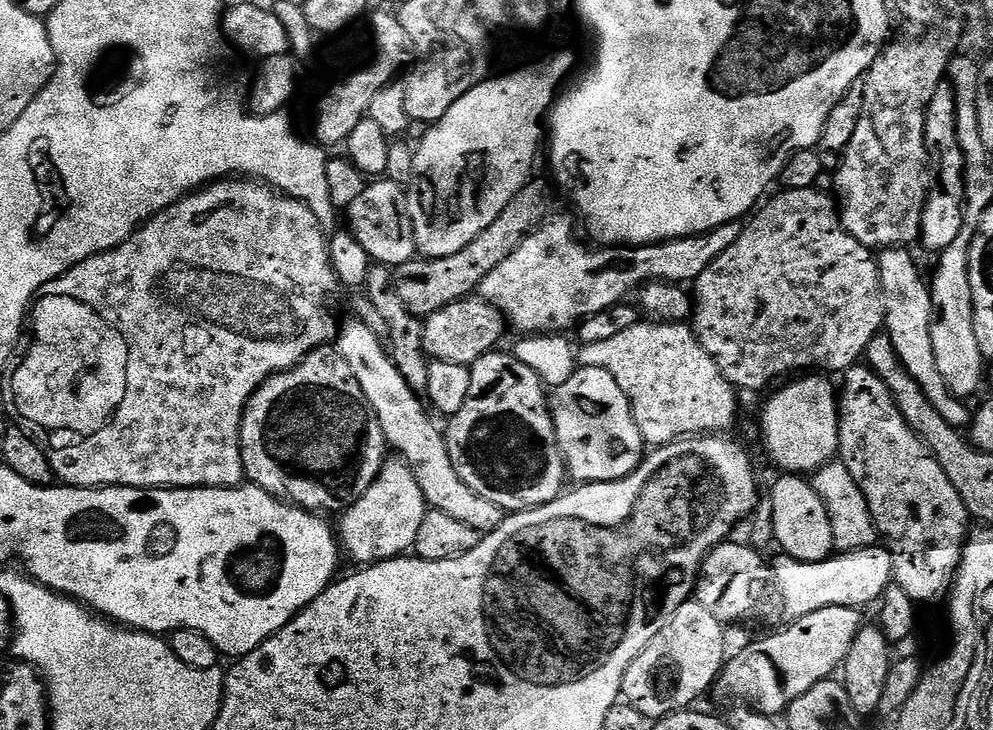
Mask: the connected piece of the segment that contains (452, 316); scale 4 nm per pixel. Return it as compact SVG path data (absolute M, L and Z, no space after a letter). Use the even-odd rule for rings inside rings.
M469 298L459 300L423 321L424 350L433 361L441 360L444 364L464 364L470 366L478 358L493 351L504 336L506 321L489 300Z

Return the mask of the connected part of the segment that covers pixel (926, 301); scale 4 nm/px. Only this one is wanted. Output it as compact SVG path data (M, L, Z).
M907 247L886 248L879 253L876 265L880 271L880 289L884 303L884 328L894 342L894 350L904 369L922 386L922 394L930 398L930 406L950 422L950 426L964 430L971 425L973 409L967 408L965 401L956 396L946 386L946 378L938 371L934 359L934 342L930 342L930 322L932 321L932 290L927 279L920 280L920 268Z

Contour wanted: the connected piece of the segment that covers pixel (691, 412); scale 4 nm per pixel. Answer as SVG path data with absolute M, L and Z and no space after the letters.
M636 323L614 338L584 344L578 360L583 367L598 366L614 374L614 382L622 386L622 394L630 402L645 445L659 446L686 436L724 434L736 420L737 389L696 341L687 323Z

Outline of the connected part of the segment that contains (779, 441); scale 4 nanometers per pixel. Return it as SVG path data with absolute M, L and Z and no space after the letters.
M804 374L793 379L793 384L785 383L785 388L777 387L772 397L764 404L764 413L760 416L760 424L764 427L764 444L778 467L784 468L788 474L812 474L823 464L829 463L840 450L840 410L838 392L832 384L820 374Z

